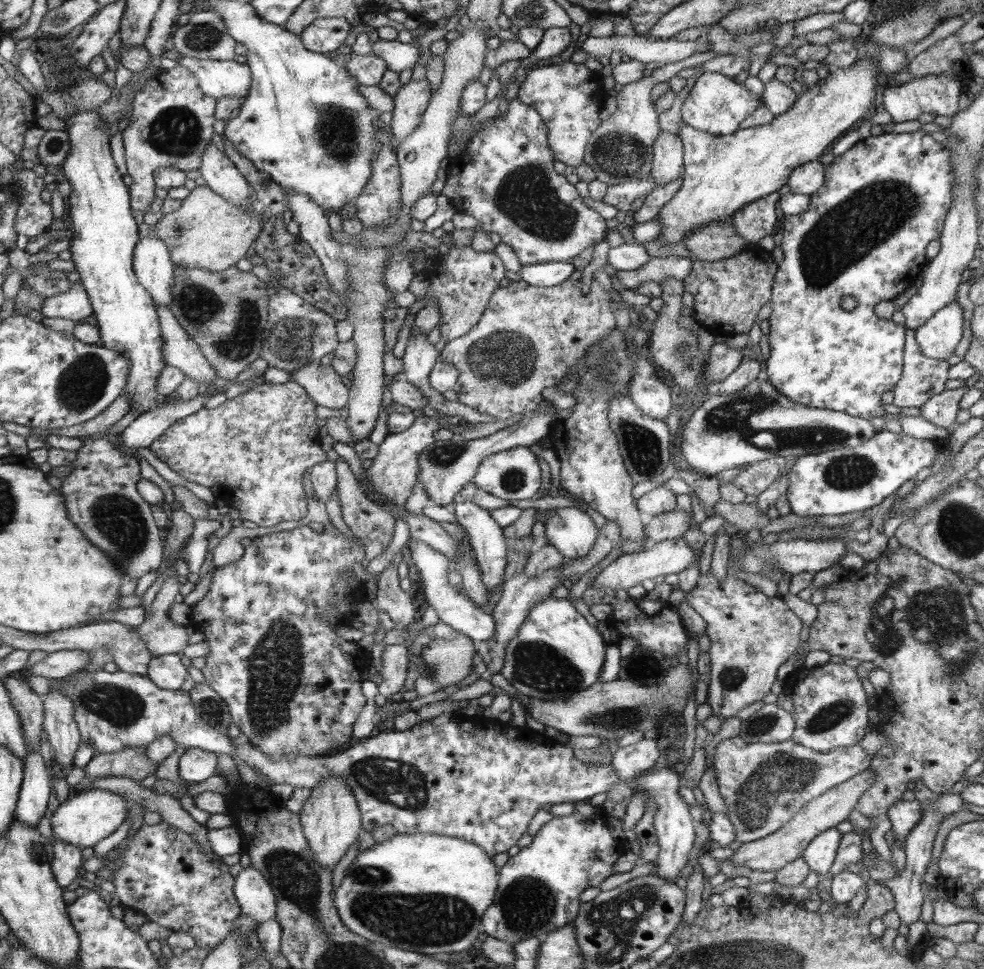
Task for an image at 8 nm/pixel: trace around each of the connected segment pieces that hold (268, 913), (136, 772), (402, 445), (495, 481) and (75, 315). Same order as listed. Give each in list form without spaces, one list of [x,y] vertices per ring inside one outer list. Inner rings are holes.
[[[253,866],[246,867],[246,869],[242,868],[234,878],[233,892],[241,908],[241,913],[254,919],[258,925],[276,918],[277,896],[276,892],[273,891],[273,884],[270,884],[266,876],[254,869]]]
[[[145,746],[125,748],[119,752],[94,755],[92,761],[83,769],[87,782],[104,776],[122,776],[132,780],[140,780],[154,774],[159,764],[154,764],[145,755]]]
[[[442,414],[443,418],[434,419],[427,416],[416,418],[416,421],[404,432],[389,434],[382,444],[372,466],[366,470],[366,477],[371,486],[385,498],[391,500],[397,506],[404,506],[408,497],[413,493],[414,485],[420,482],[421,460],[417,457],[424,452],[428,446],[434,444],[434,432],[446,428],[450,423],[460,422],[458,419],[452,419]],[[449,418],[449,423],[448,423]]]
[[[520,446],[504,450],[502,453],[484,459],[480,468],[478,468],[477,477],[474,478],[473,484],[480,490],[504,500],[528,500],[528,498],[534,499],[536,492],[542,488],[540,478],[542,478],[540,476],[540,466],[538,466],[534,454],[530,452],[529,448]]]
[[[71,282],[68,290],[46,298],[43,302],[41,312],[46,318],[68,318],[75,323],[92,318],[92,305],[80,283]]]

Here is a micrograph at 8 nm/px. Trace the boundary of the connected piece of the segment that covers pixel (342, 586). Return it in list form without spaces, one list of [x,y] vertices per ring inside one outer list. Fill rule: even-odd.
[[[332,523],[324,526],[322,534],[314,532],[312,528],[303,525],[294,528],[294,530],[274,532],[274,534],[254,538],[252,544],[245,548],[240,560],[225,564],[222,568],[216,568],[213,572],[210,590],[202,600],[194,604],[194,607],[191,607],[190,624],[205,634],[204,641],[208,643],[210,648],[210,651],[205,656],[206,665],[201,670],[206,684],[211,686],[227,702],[232,720],[248,737],[248,744],[257,746],[272,760],[280,760],[283,756],[317,757],[318,755],[326,755],[326,752],[332,752],[334,748],[340,748],[340,746],[344,746],[346,742],[352,740],[352,724],[356,722],[358,714],[362,712],[362,708],[366,704],[366,696],[360,690],[363,682],[364,666],[369,666],[371,660],[369,658],[360,660],[362,658],[362,650],[353,641],[344,640],[336,632],[336,626],[340,626],[340,616],[344,616],[344,614],[348,616],[352,606],[360,602],[360,598],[354,596],[358,592],[356,580],[346,582],[338,574],[344,572],[344,570],[351,571],[352,565],[355,562],[364,560],[364,558],[366,558],[364,542],[358,539],[350,542]],[[331,604],[336,606],[334,612],[329,611]]]

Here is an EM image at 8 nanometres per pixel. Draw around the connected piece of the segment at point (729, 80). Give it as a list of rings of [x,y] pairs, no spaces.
[[[717,72],[699,76],[681,107],[683,122],[688,126],[713,135],[729,135],[741,128],[742,122],[764,104],[760,95],[752,94],[734,77]]]

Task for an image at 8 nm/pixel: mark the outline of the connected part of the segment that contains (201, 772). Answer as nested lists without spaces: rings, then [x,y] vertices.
[[[187,748],[180,756],[179,775],[187,782],[202,782],[217,772],[216,753],[200,748]]]

